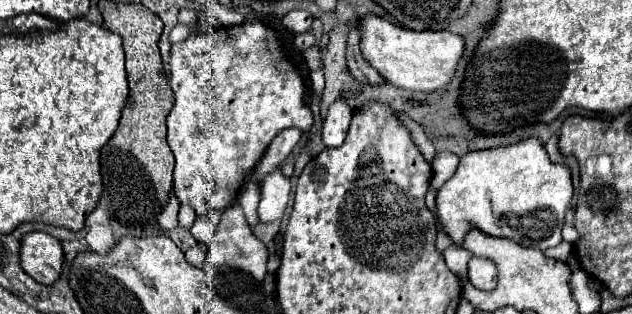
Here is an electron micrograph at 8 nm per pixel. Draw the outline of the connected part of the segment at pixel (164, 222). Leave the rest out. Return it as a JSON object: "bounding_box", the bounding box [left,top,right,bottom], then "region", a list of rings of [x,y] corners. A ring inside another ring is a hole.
{"bounding_box":[158,190,180,230],"region":[[[170,190],[170,200],[168,200],[166,208],[162,210],[162,214],[158,216],[158,224],[164,230],[174,230],[178,226],[178,208],[180,208],[180,200],[174,194],[174,190]]]}

